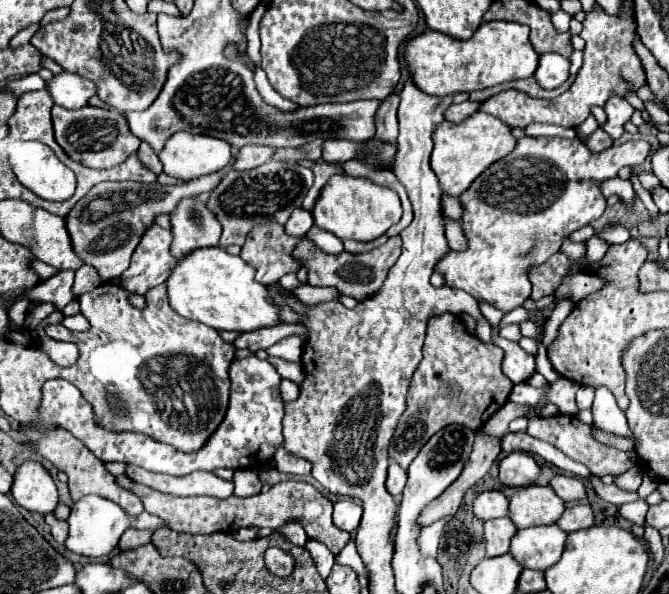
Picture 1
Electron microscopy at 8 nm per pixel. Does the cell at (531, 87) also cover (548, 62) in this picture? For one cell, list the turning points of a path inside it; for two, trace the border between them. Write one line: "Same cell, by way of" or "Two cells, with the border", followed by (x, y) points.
Two cells, with the border (534, 77), (537, 79), (537, 82), (542, 87), (545, 87), (547, 90), (552, 90), (561, 86), (563, 82), (568, 81), (570, 76)

